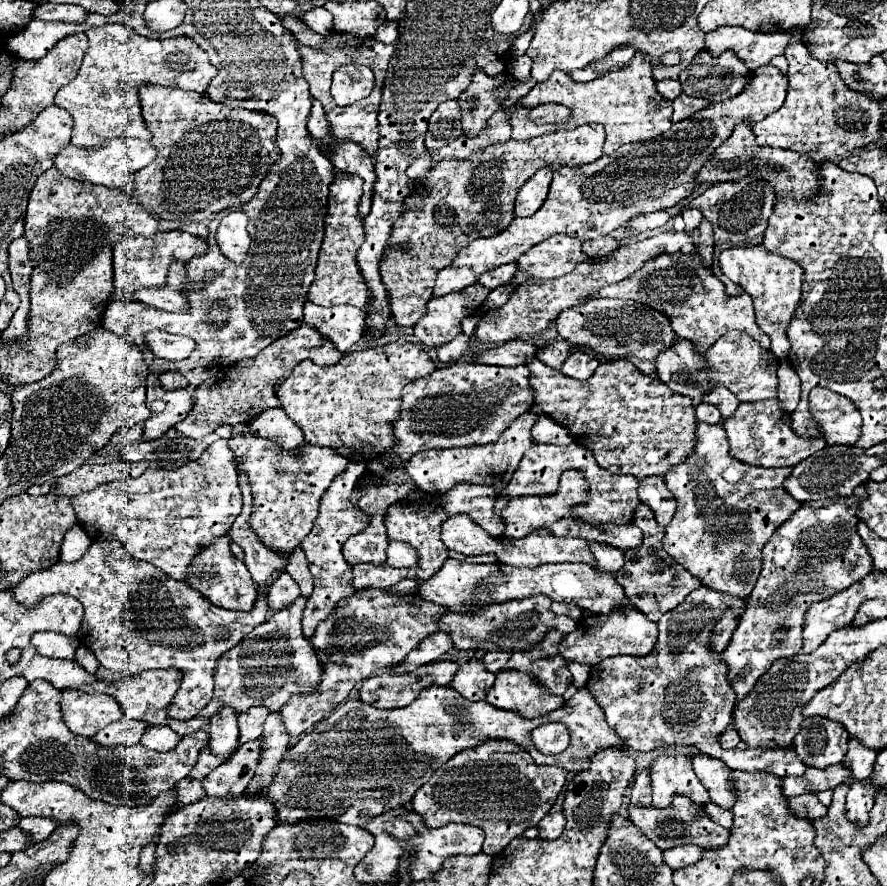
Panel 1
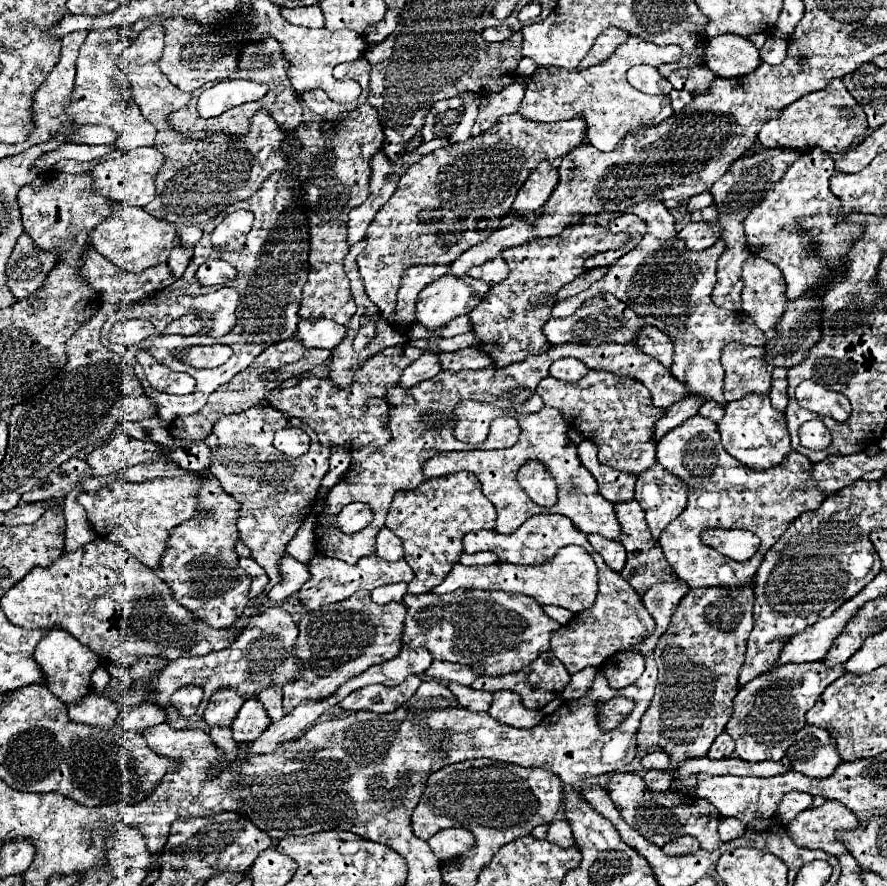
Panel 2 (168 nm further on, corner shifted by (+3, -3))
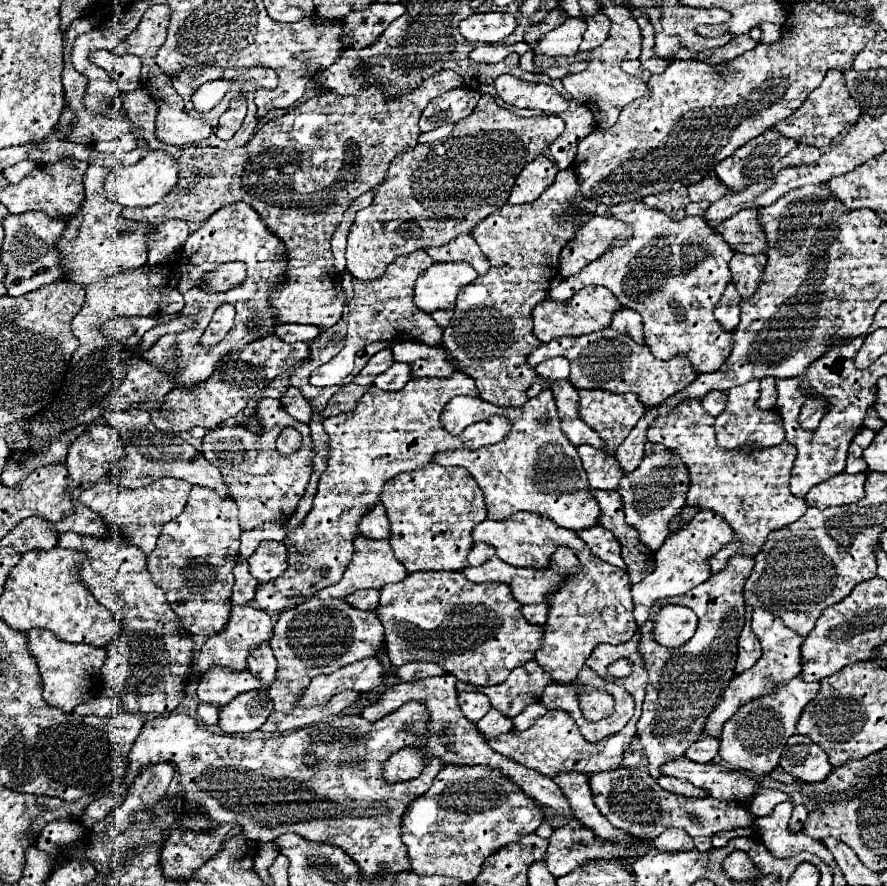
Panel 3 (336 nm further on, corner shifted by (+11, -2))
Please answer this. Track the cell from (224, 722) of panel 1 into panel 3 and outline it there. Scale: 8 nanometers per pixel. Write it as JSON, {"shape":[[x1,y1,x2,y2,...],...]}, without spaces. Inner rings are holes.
{"shape":[[214,666,200,676,198,682,198,698,200,702,226,706,236,694,262,688,262,682,250,670,224,670]]}

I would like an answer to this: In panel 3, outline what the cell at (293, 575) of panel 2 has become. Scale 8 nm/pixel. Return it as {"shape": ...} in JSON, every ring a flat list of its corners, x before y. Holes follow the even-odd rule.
{"shape":[[264,540,256,548,256,552,248,558,250,574,258,582,276,580,276,578,280,578,280,574,284,574,286,566,288,566,286,560,288,560,288,552,286,552,284,542]]}

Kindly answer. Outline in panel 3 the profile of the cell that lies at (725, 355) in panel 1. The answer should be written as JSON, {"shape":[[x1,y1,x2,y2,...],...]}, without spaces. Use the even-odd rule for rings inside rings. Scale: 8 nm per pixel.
{"shape":[[622,306,622,308,614,314,614,318,612,318,612,324,610,324,610,326,612,326,614,330,618,330,618,332,626,332,626,334,630,334,636,342,644,344,642,318,640,318,640,314,638,314,638,312,628,310,626,306]]}

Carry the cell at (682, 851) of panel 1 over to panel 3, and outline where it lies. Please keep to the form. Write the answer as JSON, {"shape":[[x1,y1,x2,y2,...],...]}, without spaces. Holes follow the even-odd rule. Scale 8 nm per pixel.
{"shape":[[672,828,654,840,654,848,660,852,686,852,694,848,694,842,684,830]]}

